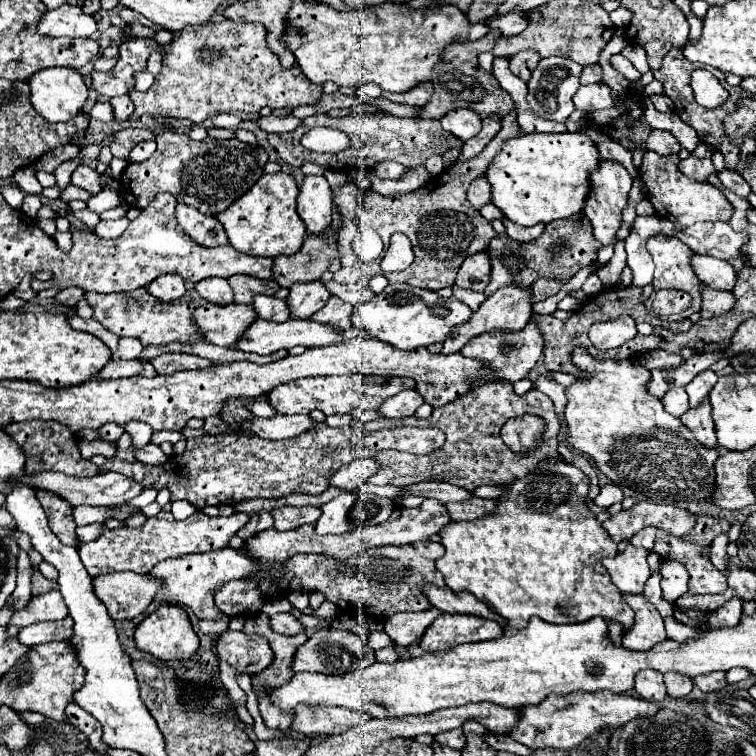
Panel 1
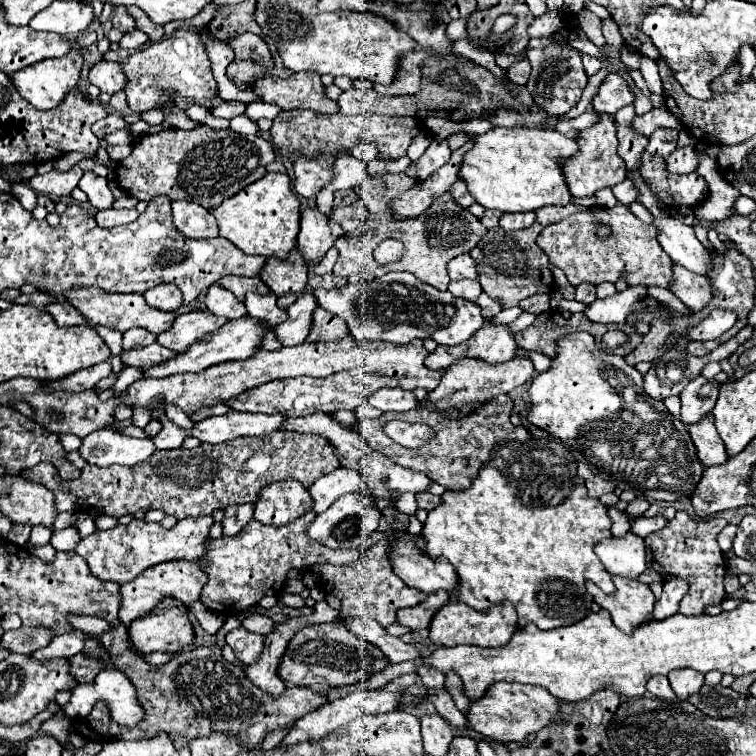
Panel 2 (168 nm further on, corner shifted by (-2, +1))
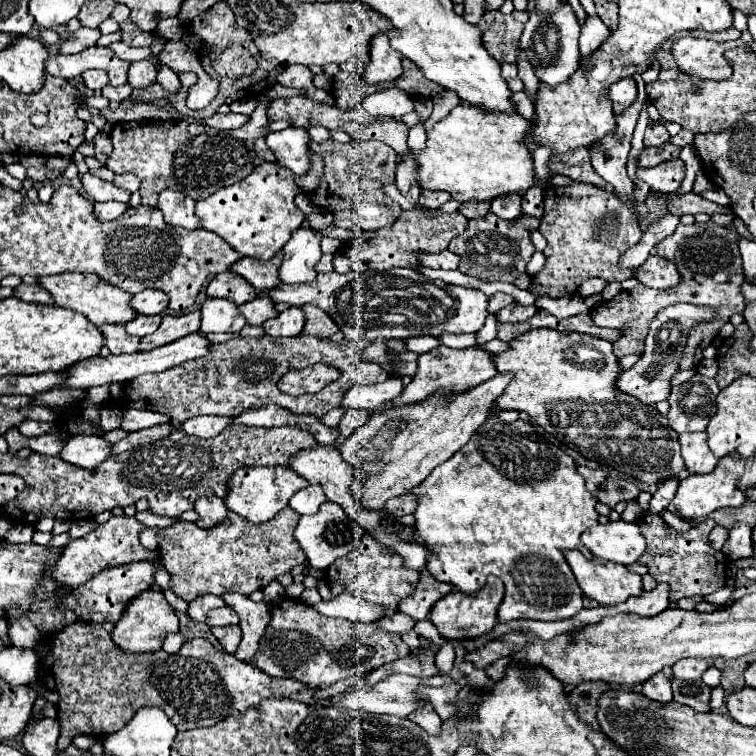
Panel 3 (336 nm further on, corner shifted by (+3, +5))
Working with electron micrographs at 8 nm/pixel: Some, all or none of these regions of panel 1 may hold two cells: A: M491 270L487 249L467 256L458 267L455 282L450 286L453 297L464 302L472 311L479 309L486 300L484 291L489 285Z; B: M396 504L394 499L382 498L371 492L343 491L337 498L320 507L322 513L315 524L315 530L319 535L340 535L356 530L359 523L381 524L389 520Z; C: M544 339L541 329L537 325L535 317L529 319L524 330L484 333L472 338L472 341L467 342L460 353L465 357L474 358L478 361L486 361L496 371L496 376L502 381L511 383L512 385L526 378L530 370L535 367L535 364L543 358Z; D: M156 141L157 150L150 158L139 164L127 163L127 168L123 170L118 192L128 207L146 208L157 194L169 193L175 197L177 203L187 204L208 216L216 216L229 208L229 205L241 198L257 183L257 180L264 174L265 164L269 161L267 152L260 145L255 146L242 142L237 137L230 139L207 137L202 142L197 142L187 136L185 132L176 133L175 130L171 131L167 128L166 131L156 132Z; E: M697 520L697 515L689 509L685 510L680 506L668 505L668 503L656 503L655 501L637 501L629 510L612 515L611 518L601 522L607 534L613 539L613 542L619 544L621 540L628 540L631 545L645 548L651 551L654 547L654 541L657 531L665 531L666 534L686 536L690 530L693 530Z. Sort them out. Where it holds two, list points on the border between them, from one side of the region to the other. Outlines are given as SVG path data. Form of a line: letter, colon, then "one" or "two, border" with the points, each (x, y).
A: two, border (454, 283), (463, 288), (483, 293)
B: one
C: one
D: one
E: two, border (657, 530), (651, 526), (645, 527), (637, 531), (628, 540)

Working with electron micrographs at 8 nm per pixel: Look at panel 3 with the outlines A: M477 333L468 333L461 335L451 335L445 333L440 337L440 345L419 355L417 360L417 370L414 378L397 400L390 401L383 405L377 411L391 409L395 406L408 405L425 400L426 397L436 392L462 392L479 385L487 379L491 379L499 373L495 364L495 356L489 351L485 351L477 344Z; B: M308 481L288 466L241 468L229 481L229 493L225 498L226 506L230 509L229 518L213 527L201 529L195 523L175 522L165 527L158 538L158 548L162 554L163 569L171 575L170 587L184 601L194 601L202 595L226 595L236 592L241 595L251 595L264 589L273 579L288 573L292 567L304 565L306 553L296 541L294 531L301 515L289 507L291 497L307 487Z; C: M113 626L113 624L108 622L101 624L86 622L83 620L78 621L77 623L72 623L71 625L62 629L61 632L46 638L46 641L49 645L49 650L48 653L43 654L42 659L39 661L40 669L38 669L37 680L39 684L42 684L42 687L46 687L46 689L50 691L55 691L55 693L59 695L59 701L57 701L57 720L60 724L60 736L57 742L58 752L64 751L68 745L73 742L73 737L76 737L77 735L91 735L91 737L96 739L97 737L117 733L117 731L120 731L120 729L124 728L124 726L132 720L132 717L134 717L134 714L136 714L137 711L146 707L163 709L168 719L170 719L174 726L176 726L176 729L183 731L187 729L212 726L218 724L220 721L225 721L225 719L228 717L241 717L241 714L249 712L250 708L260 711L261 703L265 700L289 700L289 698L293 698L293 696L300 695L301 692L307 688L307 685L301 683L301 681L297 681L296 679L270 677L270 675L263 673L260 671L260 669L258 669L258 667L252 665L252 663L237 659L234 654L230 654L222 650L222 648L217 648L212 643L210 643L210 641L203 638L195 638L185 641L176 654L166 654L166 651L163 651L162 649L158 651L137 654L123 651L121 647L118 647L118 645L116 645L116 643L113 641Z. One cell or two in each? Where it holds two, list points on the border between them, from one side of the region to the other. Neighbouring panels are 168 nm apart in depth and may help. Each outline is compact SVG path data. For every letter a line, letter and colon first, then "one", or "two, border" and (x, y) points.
A: two, border (441, 343), (452, 347), (477, 344)
B: two, border (288, 506), (260, 523), (254, 523), (235, 512), (230, 513)
C: one

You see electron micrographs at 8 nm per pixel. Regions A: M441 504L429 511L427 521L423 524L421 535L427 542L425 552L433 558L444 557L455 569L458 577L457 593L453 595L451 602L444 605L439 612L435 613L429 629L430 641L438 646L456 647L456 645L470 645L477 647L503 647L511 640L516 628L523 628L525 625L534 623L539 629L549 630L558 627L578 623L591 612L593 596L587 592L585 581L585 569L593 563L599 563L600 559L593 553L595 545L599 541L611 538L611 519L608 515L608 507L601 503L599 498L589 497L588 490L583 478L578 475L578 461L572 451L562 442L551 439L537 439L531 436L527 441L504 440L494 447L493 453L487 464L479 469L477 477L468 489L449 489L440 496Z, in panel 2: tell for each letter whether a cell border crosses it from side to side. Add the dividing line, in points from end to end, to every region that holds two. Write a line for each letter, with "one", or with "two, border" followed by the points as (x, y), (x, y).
A: two, border (453, 599), (477, 610), (483, 610), (502, 600), (508, 601), (516, 612), (518, 627)

